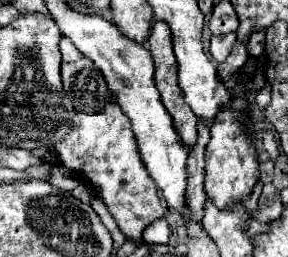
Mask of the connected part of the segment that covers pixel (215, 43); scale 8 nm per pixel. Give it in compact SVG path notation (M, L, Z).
M236 33L214 35L214 37L210 39L210 53L212 53L212 57L214 57L218 63L222 63L222 61L230 55L234 43L236 43Z

